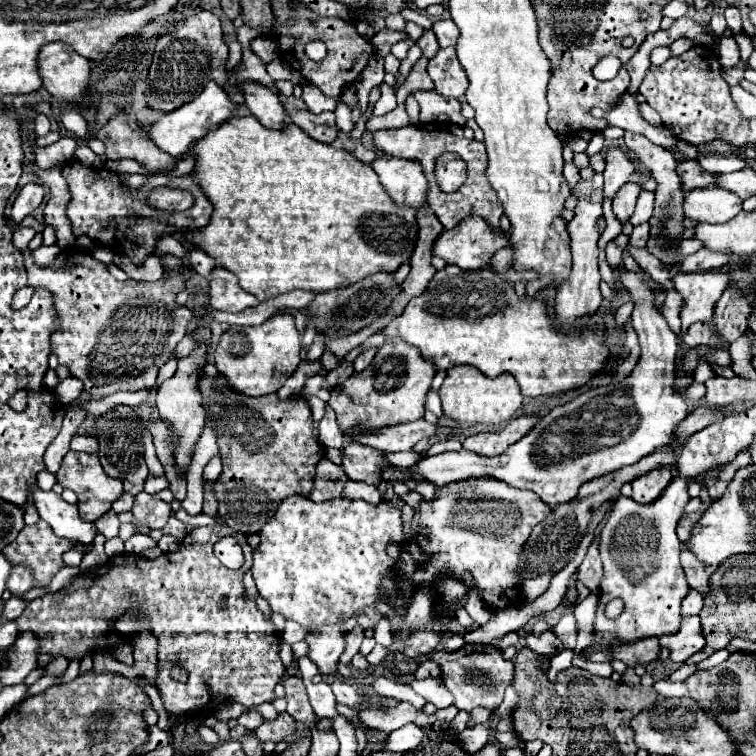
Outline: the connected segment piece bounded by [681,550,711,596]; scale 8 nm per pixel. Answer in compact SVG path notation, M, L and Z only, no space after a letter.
M683 550L681 552L681 566L685 570L685 576L687 576L689 586L693 590L697 590L701 596L705 596L707 590L711 588L709 586L709 572L697 562L697 558L689 550Z

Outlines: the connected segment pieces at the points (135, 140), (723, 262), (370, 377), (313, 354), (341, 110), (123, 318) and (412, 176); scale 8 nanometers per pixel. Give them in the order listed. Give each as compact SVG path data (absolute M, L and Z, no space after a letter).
M119 112L107 126L97 132L97 138L105 144L105 160L133 158L147 170L169 172L177 164L177 158L163 154L149 138L145 128L131 130L127 124L127 112Z
M701 248L683 260L681 270L683 272L711 272L711 270L727 266L729 260L731 260L731 254L719 254L719 252Z
M403 340L385 342L363 372L355 372L331 390L329 406L335 410L337 422L343 428L353 428L351 424L357 426L357 422L365 430L415 422L423 418L425 398L435 374L437 370L431 358L423 358L423 354L415 350L415 346L407 346L407 342Z
M317 333L315 335L313 344L307 352L307 357L309 360L320 361L320 363L322 364L322 354L324 352L325 340L325 334Z
M341 102L334 113L336 116L337 126L339 126L345 134L349 134L349 132L353 130L353 122L349 120L349 114L351 114L349 106L345 106L345 104Z
M17 228L13 232L13 244L15 248L21 250L25 258L28 285L15 292L11 308L21 310L27 302L30 302L37 287L53 292L61 326L59 326L57 336L53 336L51 340L51 352L57 356L59 364L69 370L73 378L79 378L83 382L83 388L91 398L99 400L117 390L135 392L135 390L155 388L157 368L163 366L171 358L175 346L187 334L187 322L191 320L191 310L187 306L175 304L175 296L181 290L185 290L185 282L179 274L179 258L171 254L163 258L163 264L169 268L169 278L161 278L157 282L145 282L145 284L137 284L133 280L119 282L109 274L105 264L97 262L89 252L81 252L77 248L65 248L51 264L39 266L31 256L31 250L27 246L27 236L33 236L33 228Z
M387 154L387 156L375 156L371 166L379 174L381 184L397 204L411 208L425 206L427 178L417 162Z

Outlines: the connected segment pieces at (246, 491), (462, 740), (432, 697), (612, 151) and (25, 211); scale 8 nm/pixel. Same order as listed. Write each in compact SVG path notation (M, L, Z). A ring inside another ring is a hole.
M213 384L209 406L221 406L221 418L237 418L237 438L225 436L221 446L225 484L221 480L215 482L219 514L235 532L259 534L263 522L275 516L275 510L287 496L311 496L315 466L323 458L323 446L311 432L311 408L301 396L289 400L279 400L277 394L249 398L217 384ZM239 404L243 404L243 410ZM241 412L249 414L243 416Z
M491 720L487 724L481 724L481 726L473 726L473 728L465 728L461 734L459 734L459 744L463 744L465 750L469 750L469 754L475 754L477 750L481 750L489 738L491 738L491 728L489 728Z
M413 678L411 680L411 688L421 694L427 702L435 704L437 708L449 708L455 704L455 698L453 694L441 684L439 678L425 678L425 680L417 680Z
M607 146L605 148L605 198L615 198L617 190L631 178L635 172L635 164L629 158L627 150L621 146Z
M27 184L27 186L23 186L21 192L17 194L15 202L13 202L13 210L11 210L13 220L19 224L25 216L29 216L33 210L37 210L41 206L43 198L45 198L43 186L39 186L39 184Z

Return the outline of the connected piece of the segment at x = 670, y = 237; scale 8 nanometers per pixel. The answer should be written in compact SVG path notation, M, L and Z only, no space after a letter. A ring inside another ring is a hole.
M625 132L623 136L625 140L625 146L637 154L639 162L651 172L651 176L655 178L657 182L657 188L655 188L655 208L653 208L653 216L649 218L649 226L651 226L651 234L649 234L649 242L647 242L647 250L657 258L661 260L663 266L669 266L669 268L677 268L681 258L677 256L677 248L679 248L679 242L681 242L681 234L685 232L685 226L683 226L683 184L679 182L679 176L675 174L675 168L677 168L677 160L673 158L673 154L661 146L655 146L653 142L649 142L647 138L641 134L635 134L635 132Z

